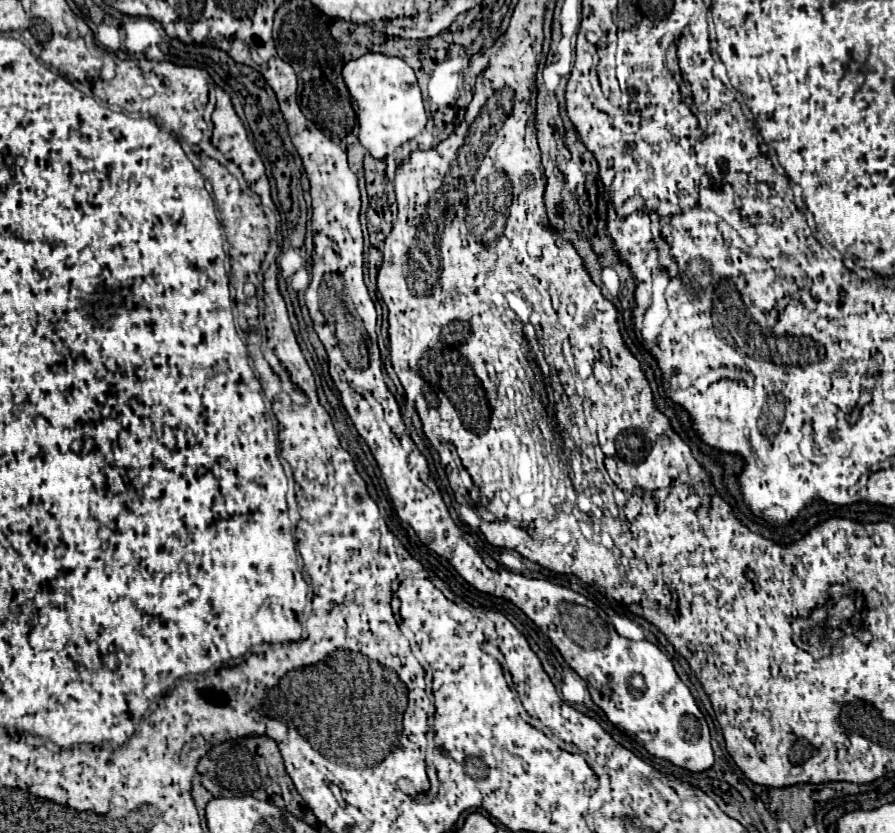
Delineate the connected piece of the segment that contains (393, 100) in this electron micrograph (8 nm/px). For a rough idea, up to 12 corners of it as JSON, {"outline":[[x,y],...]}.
{"outline":[[368,52],[342,74],[358,138],[384,158],[424,130],[414,70]]}

